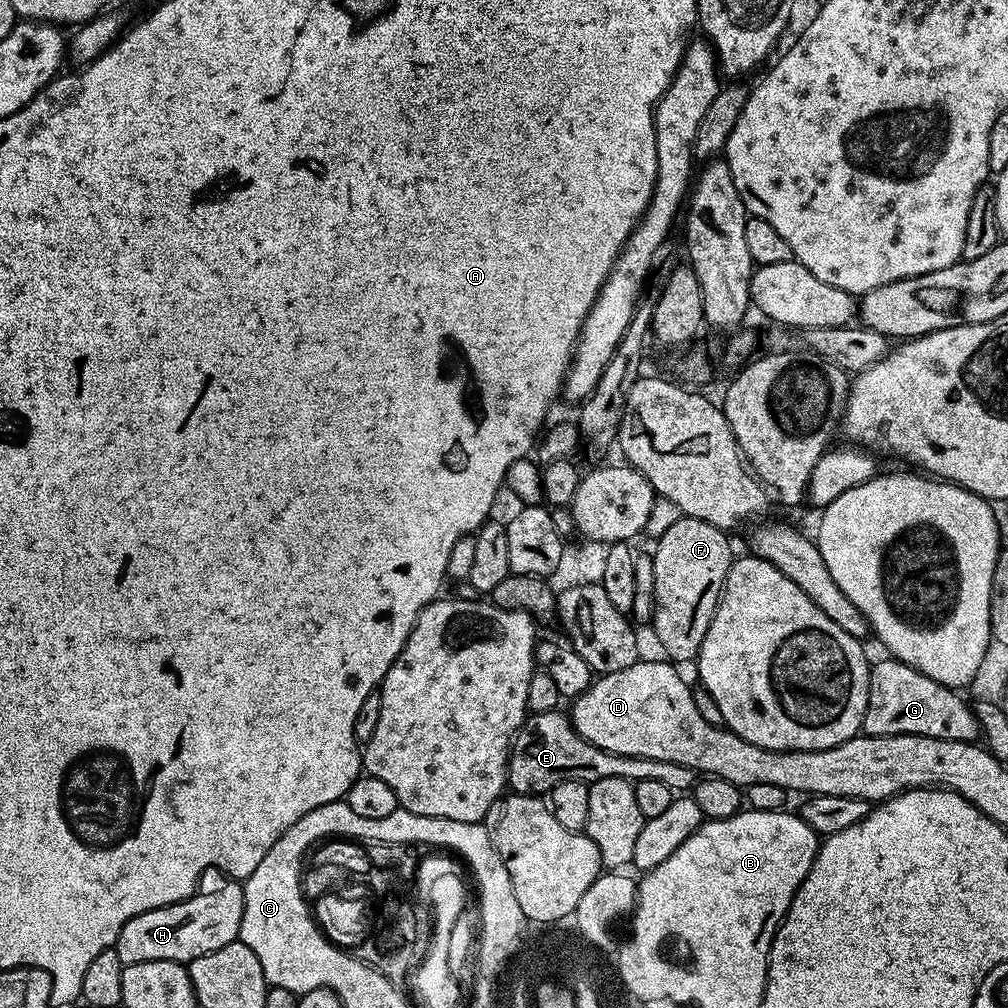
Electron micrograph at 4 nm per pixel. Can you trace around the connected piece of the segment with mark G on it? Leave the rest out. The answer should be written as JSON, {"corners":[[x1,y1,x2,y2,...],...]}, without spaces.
{"corners":[[883,659,877,664,875,661,868,674,868,705,863,735,922,734,930,738,970,741,981,735,973,705,967,704,957,689,942,686,934,682,934,678,926,678,926,674,914,670,914,666,906,666,901,660]]}

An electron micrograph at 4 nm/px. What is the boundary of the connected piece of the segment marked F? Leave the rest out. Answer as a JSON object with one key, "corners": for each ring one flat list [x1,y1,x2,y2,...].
{"corners":[[681,515,680,520,655,541,656,552,653,551,651,557,656,605,650,628,656,631,656,640,664,647,663,655,669,661,692,662,699,657,734,559,728,536,725,529,710,526,710,522]]}

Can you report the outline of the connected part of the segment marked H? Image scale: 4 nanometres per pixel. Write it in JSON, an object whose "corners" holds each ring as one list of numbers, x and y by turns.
{"corners":[[224,883,228,884,213,892,200,890,187,900,146,910,146,914,130,918,130,922,122,926,114,945,118,958,124,965,155,960,187,962,202,954,222,950,227,944,237,943,244,913,244,890,239,883]]}

